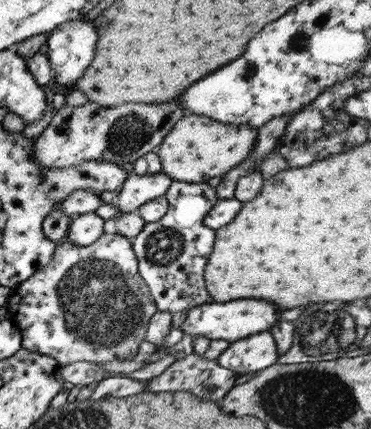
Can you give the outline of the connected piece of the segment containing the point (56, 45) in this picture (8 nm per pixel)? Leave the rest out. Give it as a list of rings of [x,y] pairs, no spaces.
[[[80,17],[54,28],[46,42],[46,56],[55,71],[55,82],[62,86],[75,84],[94,58],[98,30],[92,20]]]

